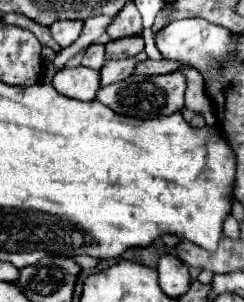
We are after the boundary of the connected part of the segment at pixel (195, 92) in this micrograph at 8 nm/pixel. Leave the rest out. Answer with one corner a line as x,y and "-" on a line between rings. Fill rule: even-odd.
183,67
180,72
187,78
184,106
203,115
207,126
217,126
216,111
210,99
204,94
204,79
200,72
191,67

